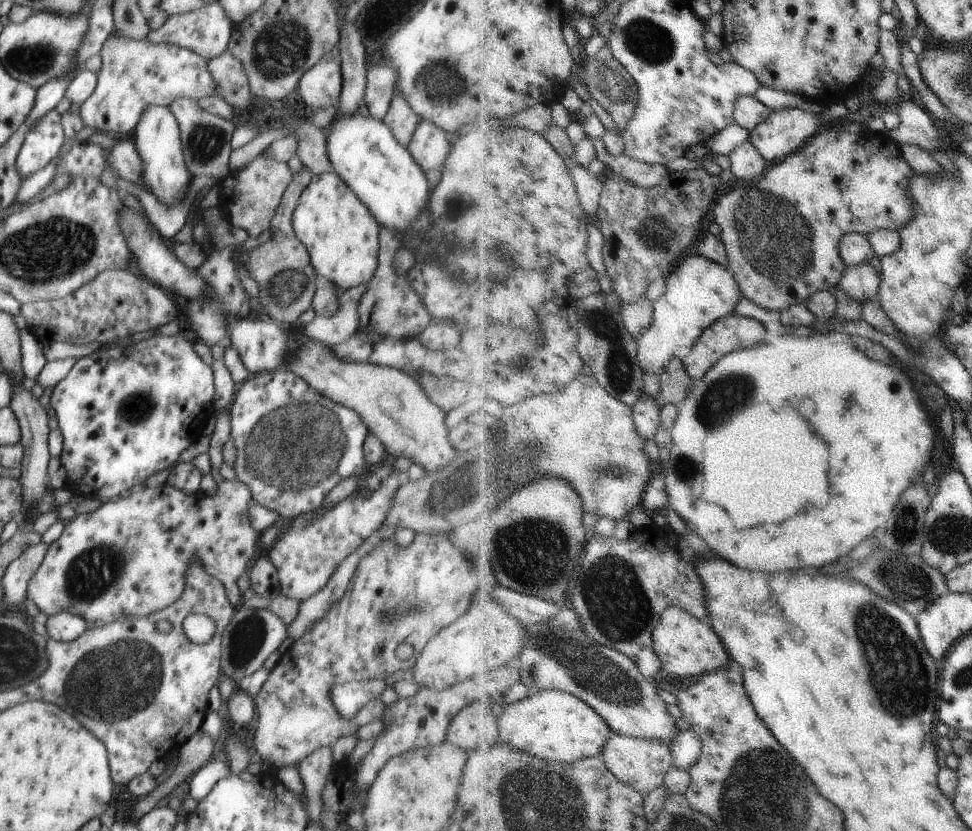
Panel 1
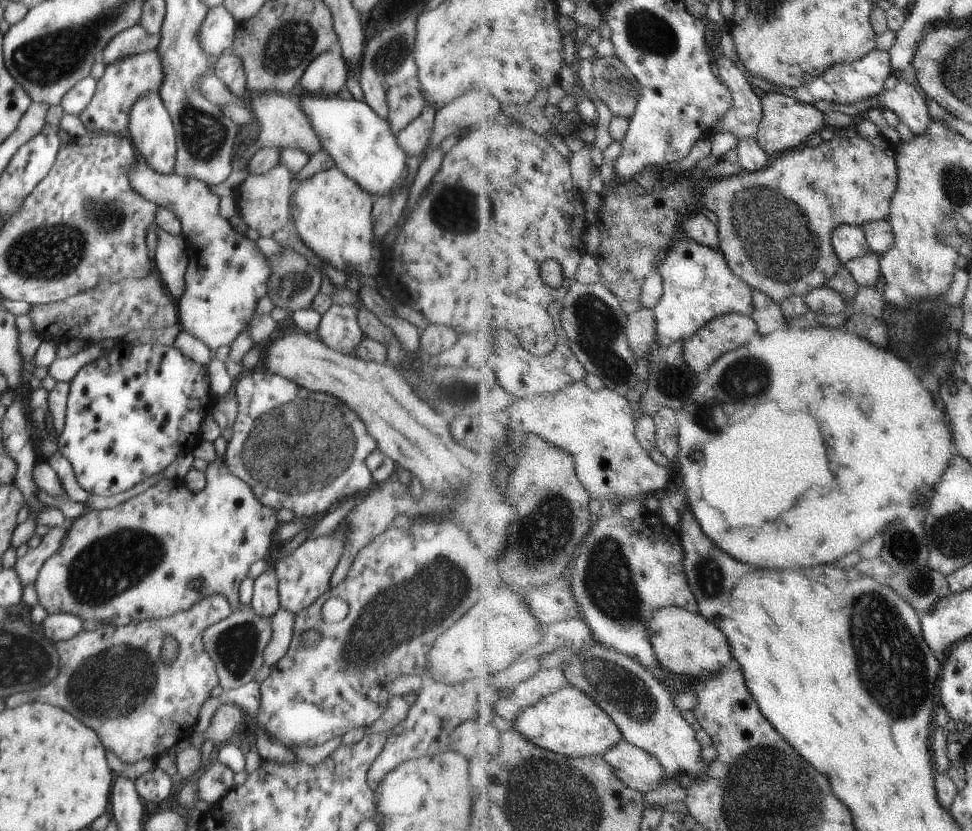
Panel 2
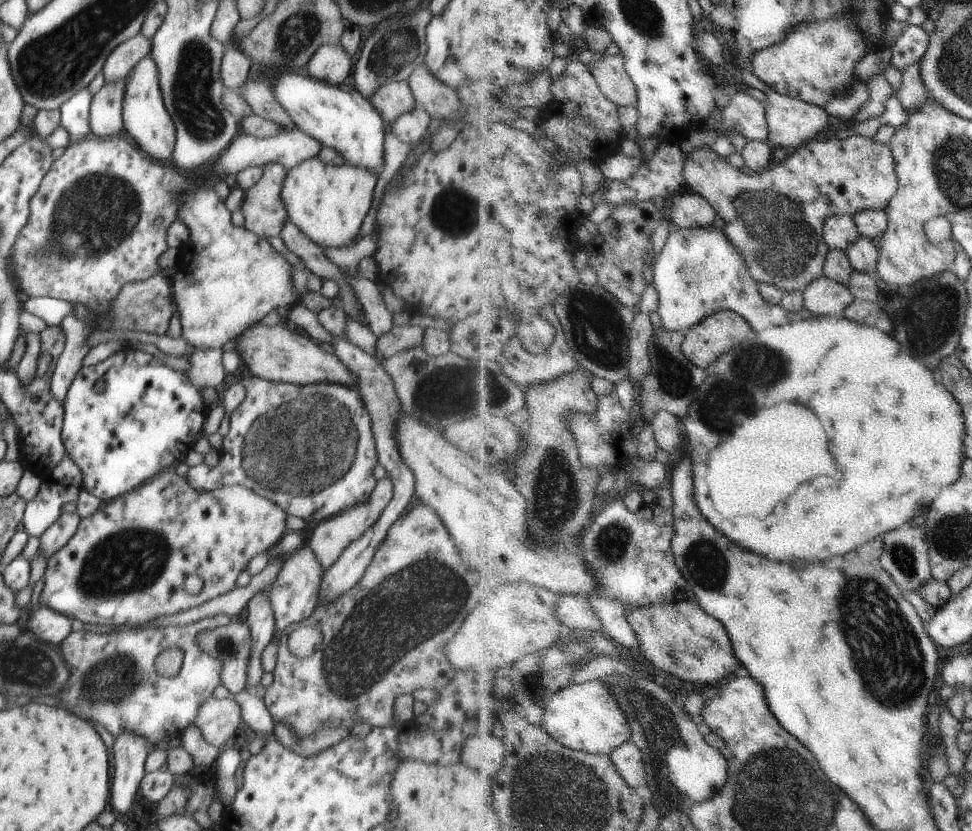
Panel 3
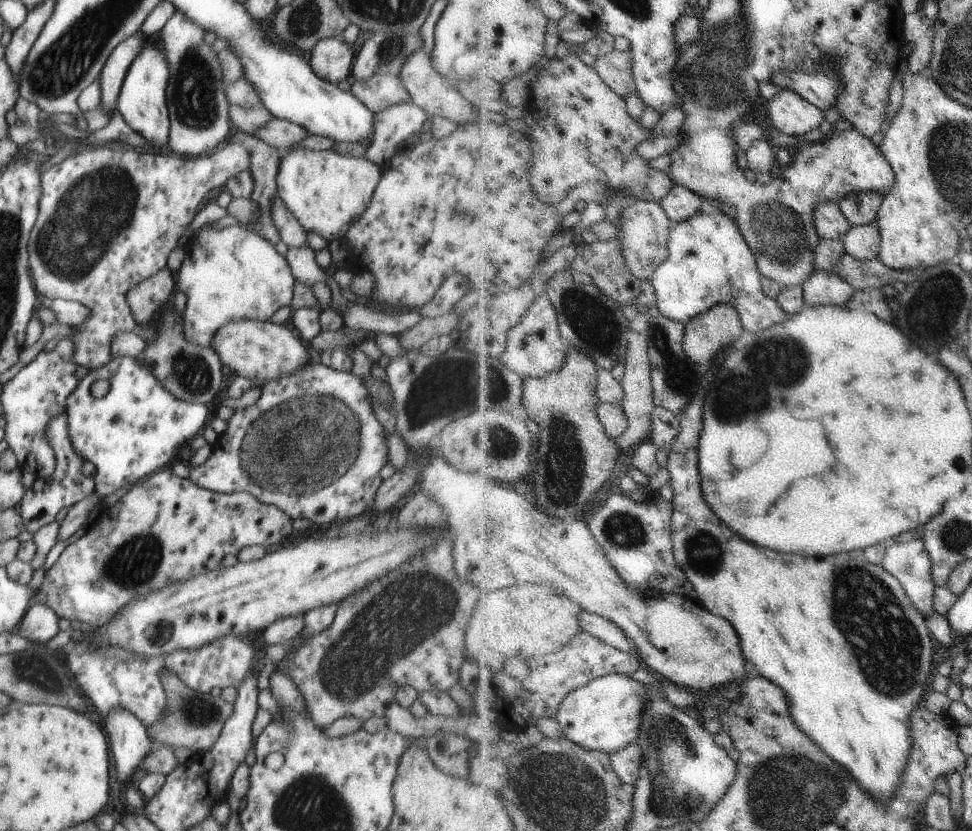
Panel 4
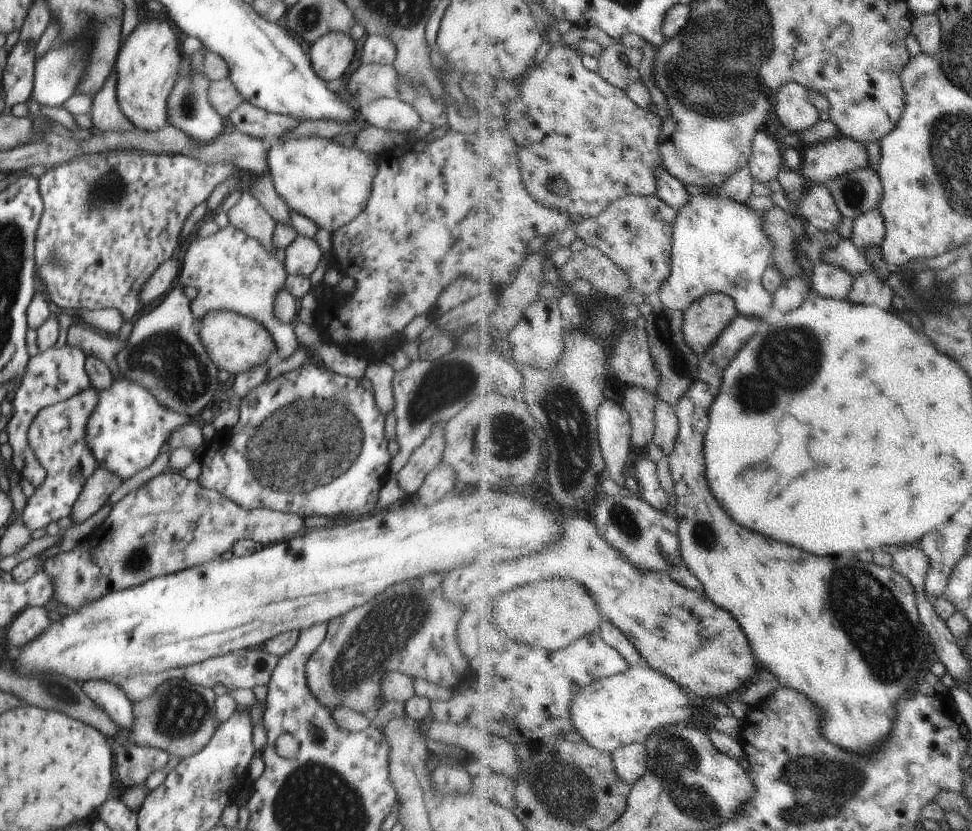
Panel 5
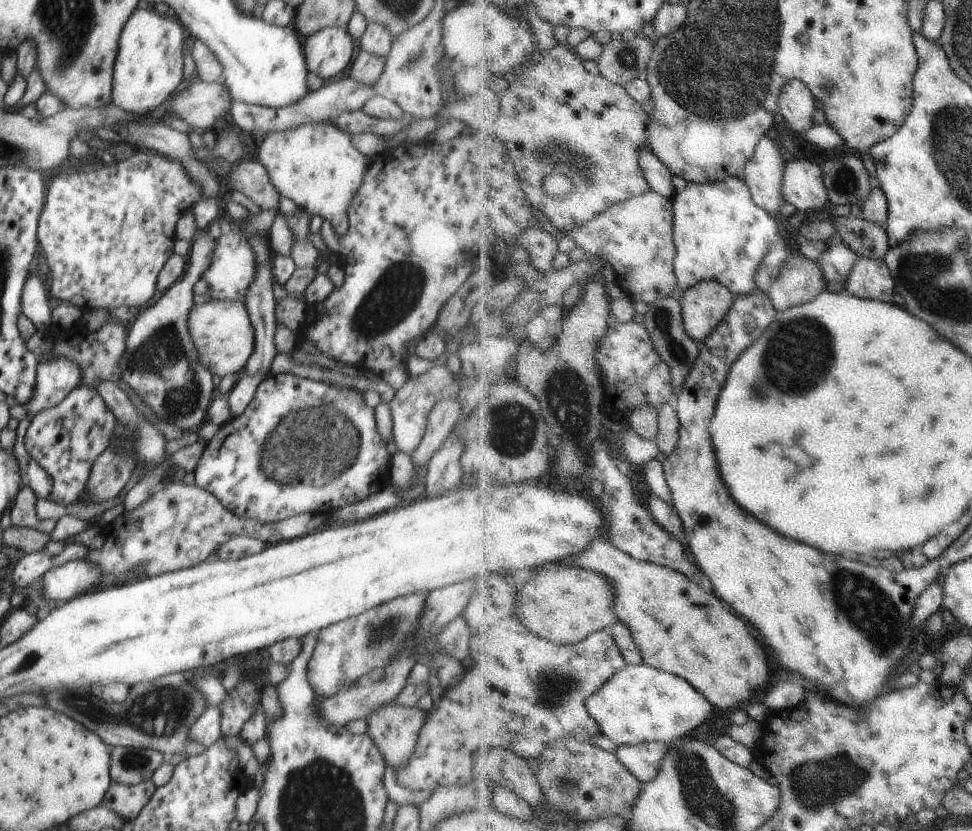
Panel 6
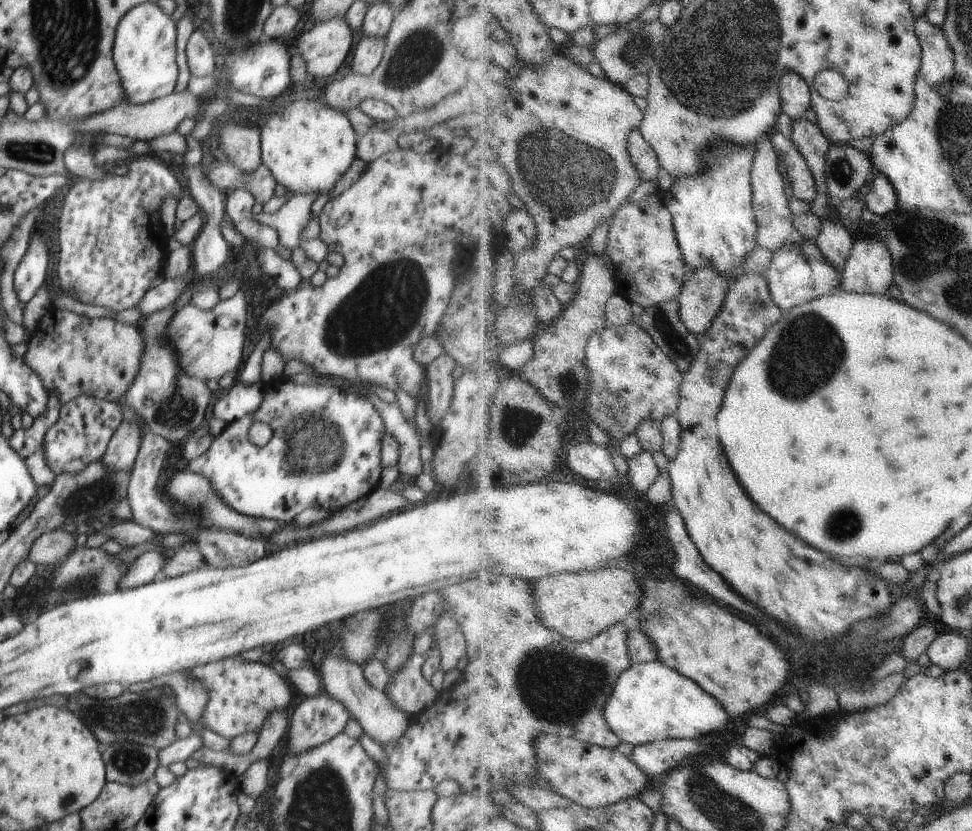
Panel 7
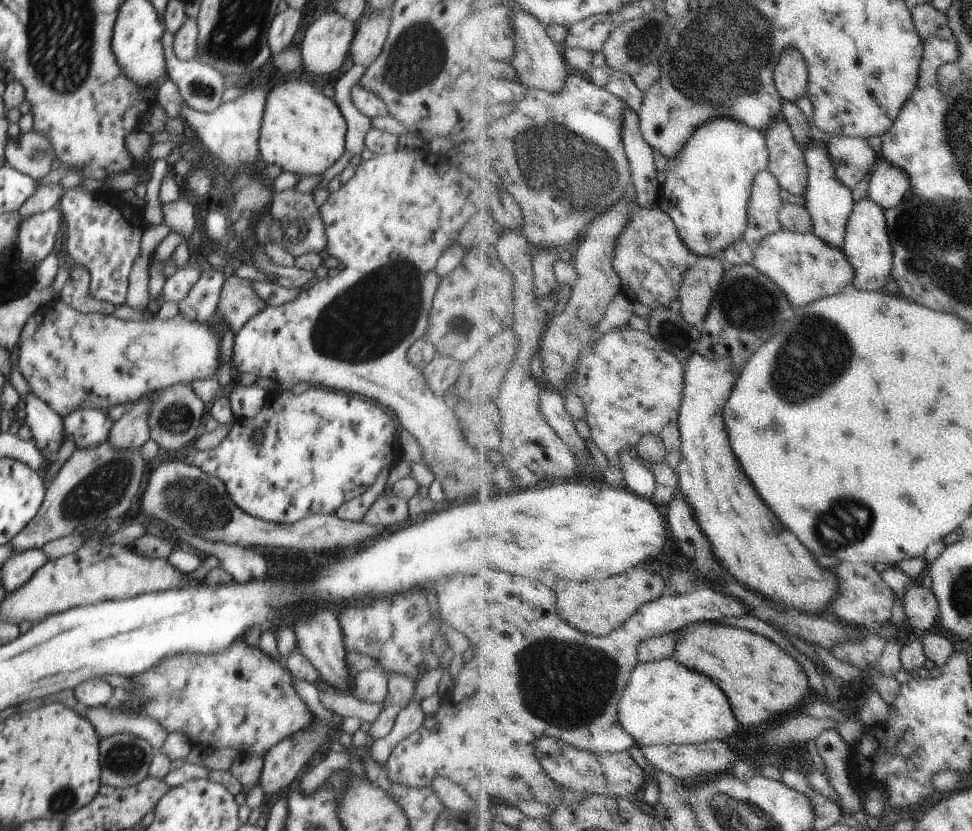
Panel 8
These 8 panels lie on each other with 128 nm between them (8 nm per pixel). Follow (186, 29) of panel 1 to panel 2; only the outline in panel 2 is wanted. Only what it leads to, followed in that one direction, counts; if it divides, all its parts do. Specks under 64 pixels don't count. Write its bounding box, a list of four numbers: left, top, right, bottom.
[102,4,240,67]

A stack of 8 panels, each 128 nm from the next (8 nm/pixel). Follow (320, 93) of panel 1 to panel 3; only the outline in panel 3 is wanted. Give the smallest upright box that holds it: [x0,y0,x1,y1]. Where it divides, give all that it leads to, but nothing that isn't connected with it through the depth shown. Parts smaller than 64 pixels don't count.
[305,44,354,86]

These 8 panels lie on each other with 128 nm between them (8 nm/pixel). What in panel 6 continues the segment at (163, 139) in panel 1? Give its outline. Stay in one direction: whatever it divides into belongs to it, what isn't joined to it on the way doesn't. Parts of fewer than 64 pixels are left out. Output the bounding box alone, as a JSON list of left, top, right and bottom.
[112,4,186,115]

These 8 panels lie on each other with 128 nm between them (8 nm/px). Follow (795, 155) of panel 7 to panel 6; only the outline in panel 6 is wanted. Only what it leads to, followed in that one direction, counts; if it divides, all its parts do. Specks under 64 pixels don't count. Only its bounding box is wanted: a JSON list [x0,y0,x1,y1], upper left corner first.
[784,160,832,210]

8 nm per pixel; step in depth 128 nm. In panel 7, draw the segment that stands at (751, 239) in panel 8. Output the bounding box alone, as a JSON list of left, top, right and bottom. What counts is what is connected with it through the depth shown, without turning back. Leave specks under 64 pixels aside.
[753,137,806,252]

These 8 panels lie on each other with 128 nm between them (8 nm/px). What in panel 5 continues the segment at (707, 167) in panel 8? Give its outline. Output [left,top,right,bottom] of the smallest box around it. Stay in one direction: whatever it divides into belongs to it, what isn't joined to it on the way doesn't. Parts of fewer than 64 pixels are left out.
[657,195,777,318]

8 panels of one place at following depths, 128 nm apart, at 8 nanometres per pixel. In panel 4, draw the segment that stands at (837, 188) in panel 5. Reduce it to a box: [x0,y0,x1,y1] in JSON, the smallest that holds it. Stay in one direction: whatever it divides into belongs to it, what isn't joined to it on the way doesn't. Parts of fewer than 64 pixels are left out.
[841,190,884,227]

